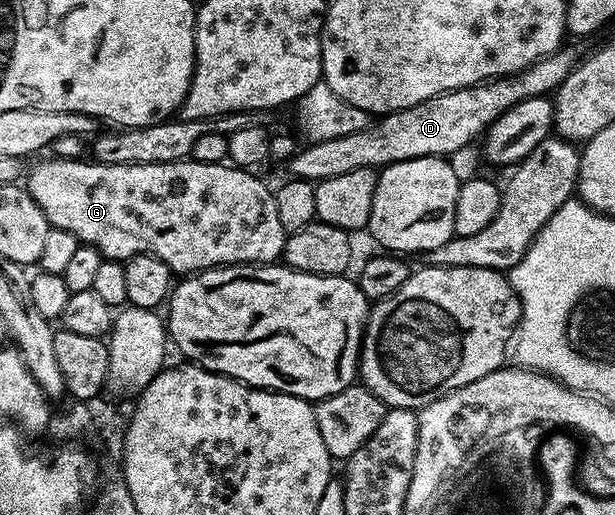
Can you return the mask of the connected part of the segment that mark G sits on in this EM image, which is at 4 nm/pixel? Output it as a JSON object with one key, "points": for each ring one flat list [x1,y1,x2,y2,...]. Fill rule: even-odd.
{"points":[[50,157,47,163,38,163,31,171,29,168,28,179,30,175,30,183,28,182,28,190,31,197,36,201,36,205,40,205,40,209,51,227,64,229,68,233,72,233,78,239,79,244,87,247,95,247,98,254,107,259,125,261,131,259,134,255,155,255,156,257,160,257,160,261,164,261,169,265,171,272,178,274,179,271,179,276,185,277,200,271,207,271,209,267,254,265,257,263,270,265,281,256,288,233,284,229,284,225,280,225,280,216,276,213,274,191,271,188,266,188,254,176,257,174,251,173,249,170,227,165,225,162,198,163,192,157,181,159,178,162,164,164,104,164,97,161,86,162,82,159]]}

